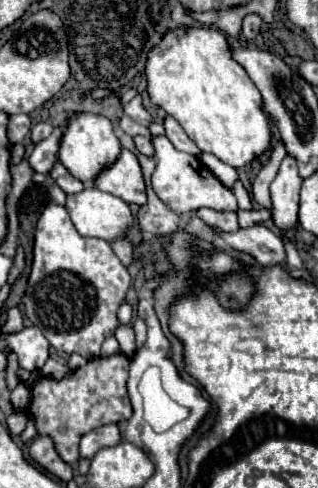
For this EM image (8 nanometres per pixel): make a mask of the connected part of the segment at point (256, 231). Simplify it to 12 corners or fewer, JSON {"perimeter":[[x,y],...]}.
{"perimeter":[[265,225],[223,233],[223,247],[263,267],[285,265],[283,239]]}

